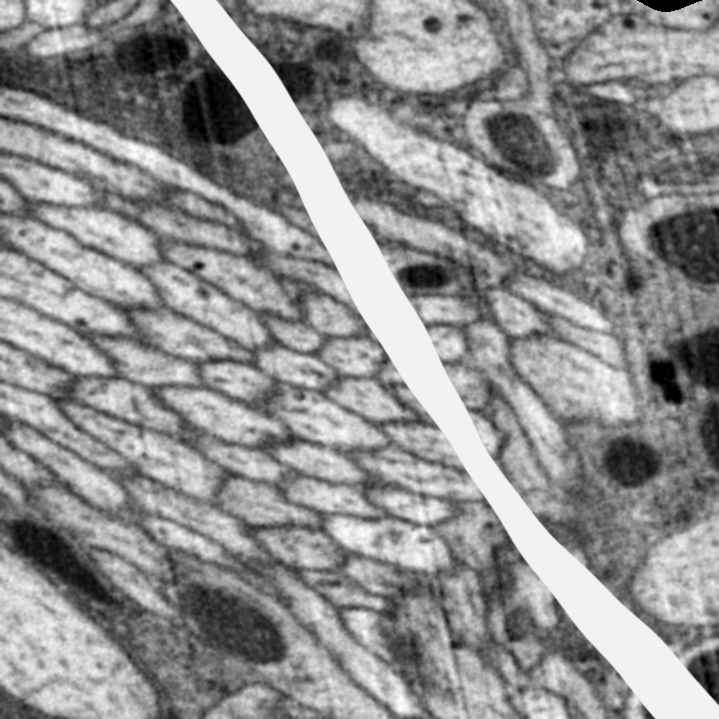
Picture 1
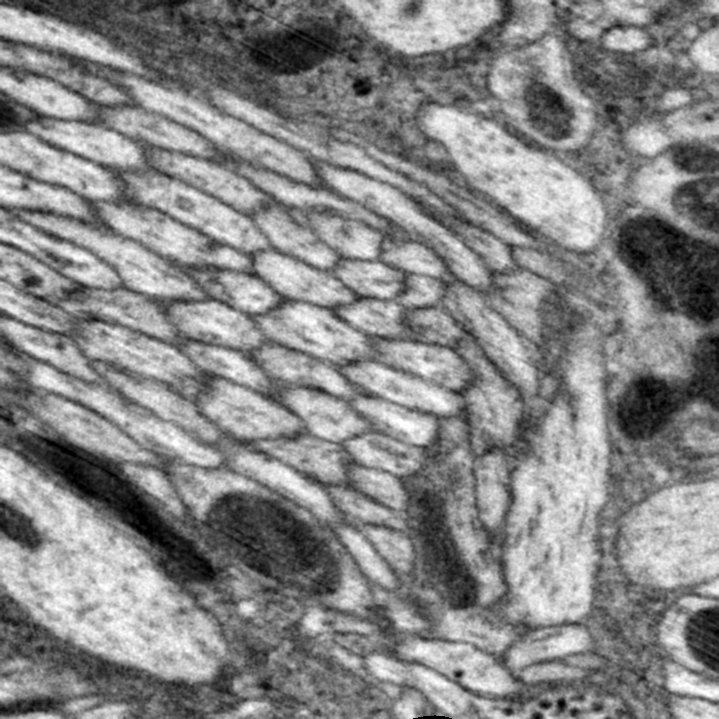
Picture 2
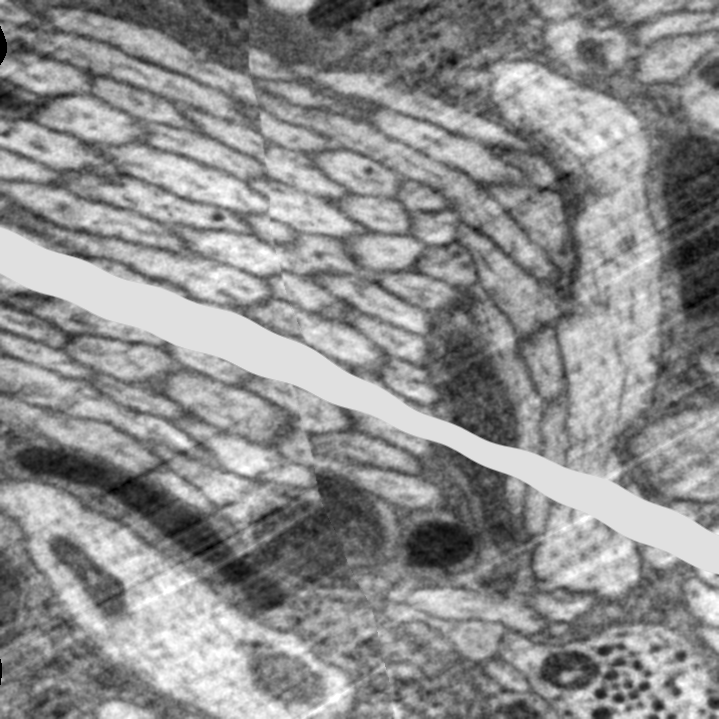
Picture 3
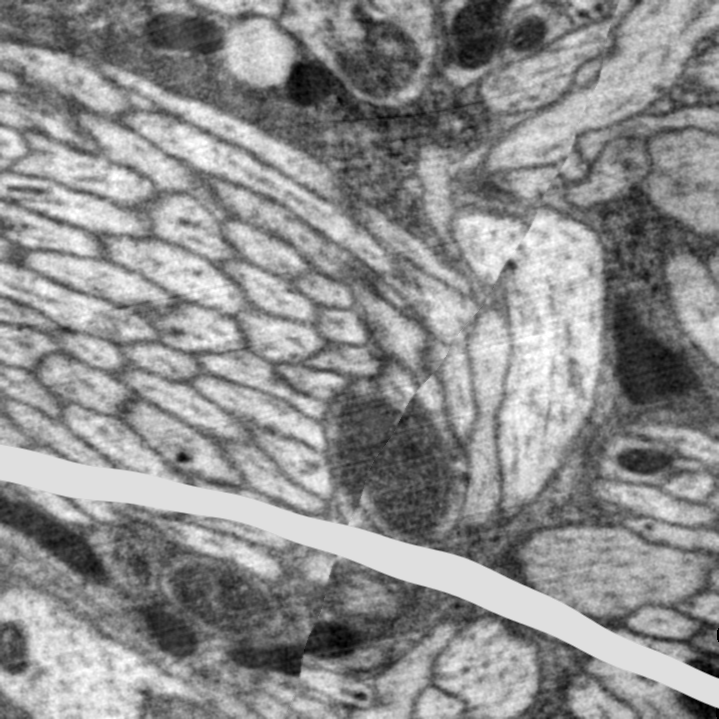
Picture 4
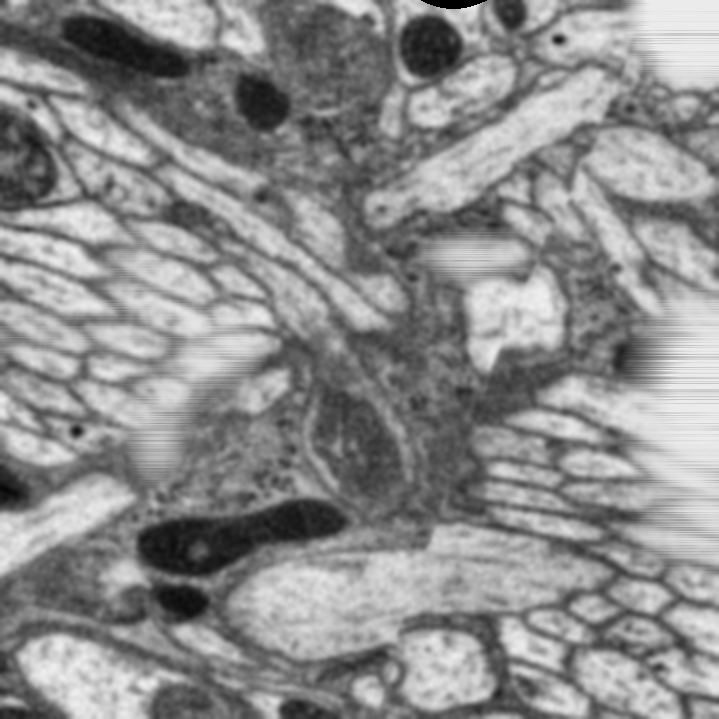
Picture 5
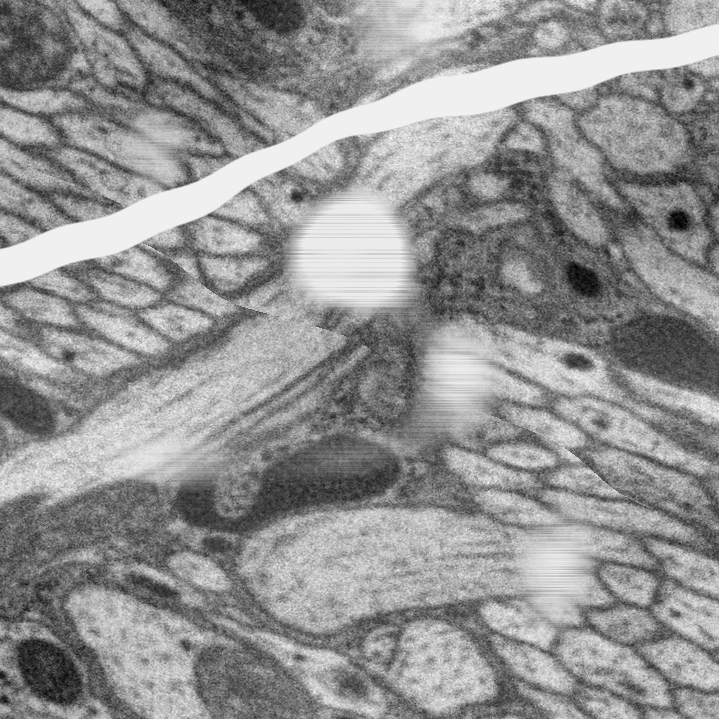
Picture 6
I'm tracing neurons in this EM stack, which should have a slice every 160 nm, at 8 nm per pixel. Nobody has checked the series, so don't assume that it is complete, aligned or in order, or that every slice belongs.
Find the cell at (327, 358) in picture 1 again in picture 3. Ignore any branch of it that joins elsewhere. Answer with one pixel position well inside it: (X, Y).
(379, 215)

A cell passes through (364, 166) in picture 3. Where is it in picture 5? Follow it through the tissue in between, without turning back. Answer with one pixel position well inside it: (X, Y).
(167, 237)

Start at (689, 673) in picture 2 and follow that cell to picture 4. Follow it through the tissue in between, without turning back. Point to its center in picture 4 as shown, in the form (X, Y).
(589, 703)

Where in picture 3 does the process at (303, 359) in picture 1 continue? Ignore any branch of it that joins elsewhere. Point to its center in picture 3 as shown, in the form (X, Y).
(308, 214)

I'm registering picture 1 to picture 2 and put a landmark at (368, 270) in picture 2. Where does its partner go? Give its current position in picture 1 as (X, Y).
(322, 338)

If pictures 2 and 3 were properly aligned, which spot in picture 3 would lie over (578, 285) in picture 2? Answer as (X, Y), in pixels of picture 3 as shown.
(624, 210)

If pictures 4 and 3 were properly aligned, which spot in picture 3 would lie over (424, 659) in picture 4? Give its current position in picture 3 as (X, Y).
(513, 558)

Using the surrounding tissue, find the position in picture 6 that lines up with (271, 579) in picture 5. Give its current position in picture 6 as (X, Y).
(305, 531)

